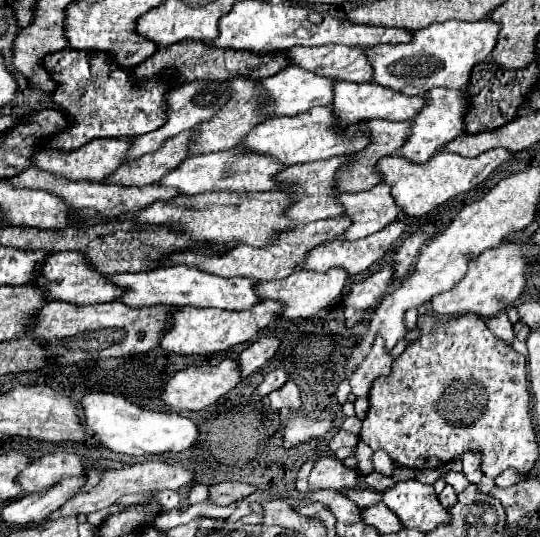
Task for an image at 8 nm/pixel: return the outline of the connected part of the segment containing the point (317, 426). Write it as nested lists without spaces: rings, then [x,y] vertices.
[[[293,416],[289,422],[287,422],[287,428],[285,428],[285,436],[283,436],[283,444],[285,448],[291,448],[291,446],[297,446],[299,442],[305,442],[309,438],[315,438],[315,436],[323,436],[325,432],[329,432],[333,426],[331,420],[311,420],[307,416]]]

